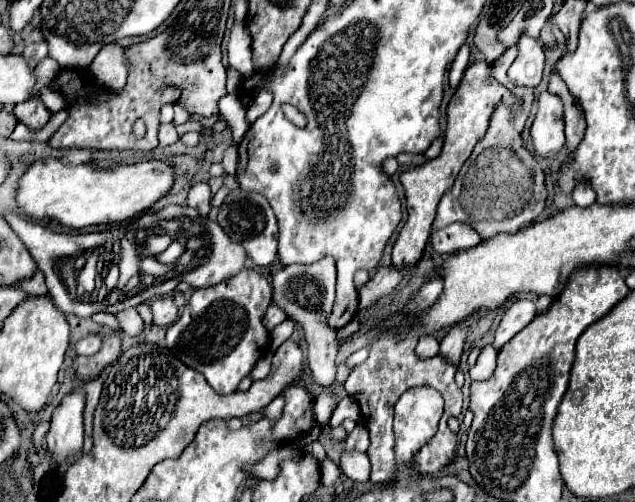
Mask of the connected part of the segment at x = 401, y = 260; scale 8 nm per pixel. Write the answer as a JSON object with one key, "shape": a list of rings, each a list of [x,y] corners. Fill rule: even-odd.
{"shape":[[[476,62],[472,64],[466,72],[464,78],[458,86],[458,90],[454,92],[450,104],[448,104],[448,126],[446,126],[446,140],[444,140],[444,148],[440,152],[438,158],[428,160],[422,166],[416,166],[412,170],[402,172],[400,182],[406,190],[406,206],[408,206],[408,220],[404,224],[404,228],[398,234],[398,240],[394,244],[392,250],[392,264],[394,268],[402,270],[406,266],[416,264],[422,258],[422,252],[426,248],[426,242],[430,238],[430,230],[432,230],[432,222],[436,216],[436,208],[438,202],[442,198],[442,194],[454,184],[462,164],[468,160],[472,148],[476,146],[476,142],[486,134],[488,130],[488,122],[490,122],[490,114],[494,112],[494,106],[498,102],[506,102],[506,104],[514,104],[514,96],[510,94],[508,88],[504,88],[498,80],[494,80],[490,76],[490,64],[486,62]]]}

